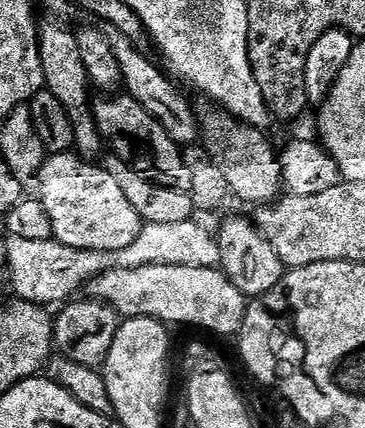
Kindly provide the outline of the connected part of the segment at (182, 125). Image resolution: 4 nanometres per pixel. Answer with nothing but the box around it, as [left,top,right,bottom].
[111,35,197,146]

